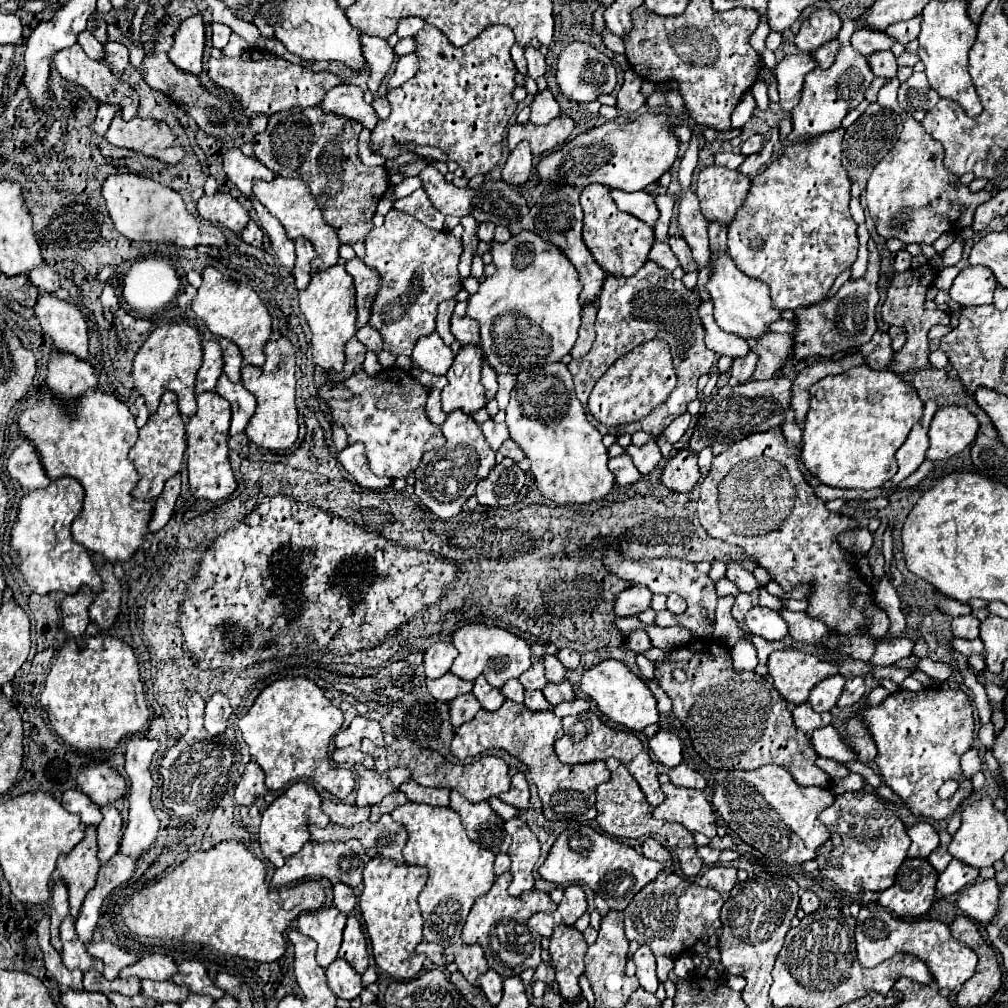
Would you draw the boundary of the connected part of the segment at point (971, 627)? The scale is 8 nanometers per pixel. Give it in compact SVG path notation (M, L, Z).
M973 615L955 617L951 621L951 633L963 639L977 639L979 637L979 621Z

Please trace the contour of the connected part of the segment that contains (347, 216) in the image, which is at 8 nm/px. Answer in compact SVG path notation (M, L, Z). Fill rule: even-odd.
M319 107L289 109L283 113L275 113L275 117L269 117L267 129L255 135L253 139L255 157L265 167L275 171L277 175L305 181L317 205L323 209L327 225L331 225L337 231L339 243L347 245L363 241L363 237L373 229L371 217L375 215L375 207L389 187L389 177L387 173L383 173L383 167L367 167L361 163L357 155L357 137L361 129L363 125L359 125L357 121L343 121L343 117L323 117L323 113L319 113Z

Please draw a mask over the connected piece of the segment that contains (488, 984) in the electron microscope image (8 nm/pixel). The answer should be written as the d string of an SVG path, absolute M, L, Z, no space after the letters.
M487 971L483 973L483 977L479 977L479 989L485 993L485 997L489 999L491 1007L499 1005L501 1001L501 989L503 989L503 979L501 975L497 975L495 971Z

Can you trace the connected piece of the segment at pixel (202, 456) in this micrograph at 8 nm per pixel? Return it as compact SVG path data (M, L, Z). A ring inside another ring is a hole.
M199 393L197 395L197 413L187 425L187 473L189 473L189 491L197 499L219 501L229 497L237 489L235 475L227 459L227 437L229 437L231 407L217 393Z

